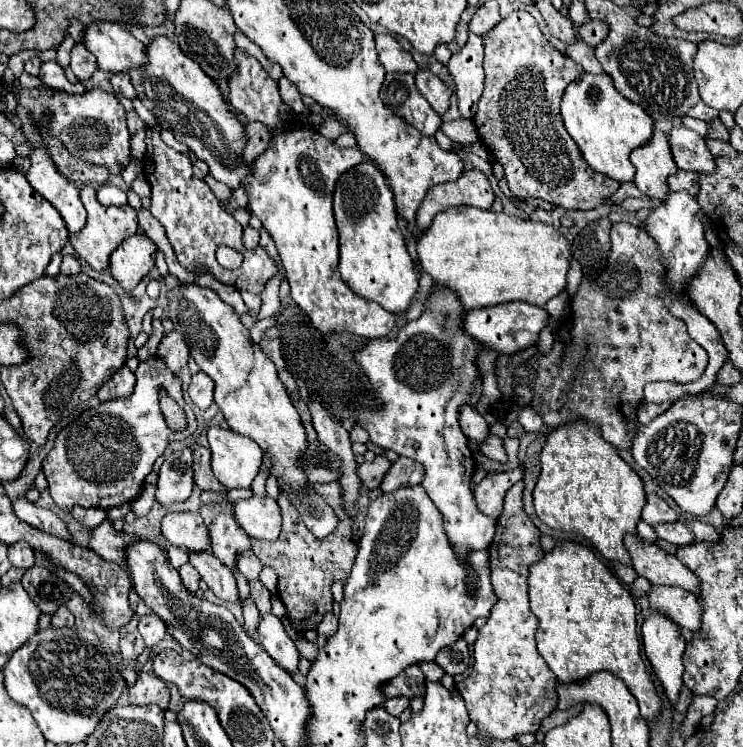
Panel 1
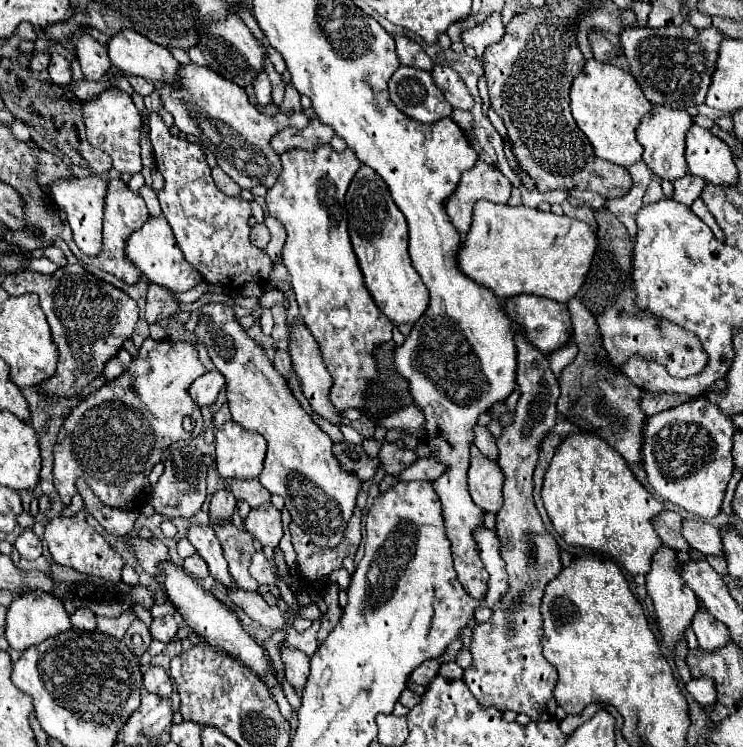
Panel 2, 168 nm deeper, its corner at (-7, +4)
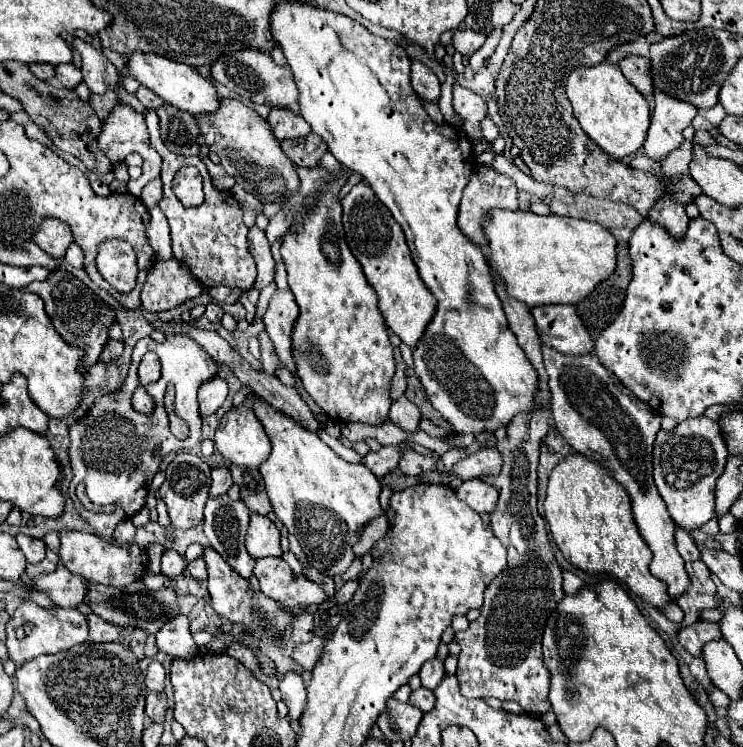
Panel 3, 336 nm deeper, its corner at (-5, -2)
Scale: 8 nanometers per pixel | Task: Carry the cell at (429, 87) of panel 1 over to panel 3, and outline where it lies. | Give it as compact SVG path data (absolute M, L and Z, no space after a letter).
M455 84L453 86L453 108L463 118L463 130L471 138L471 142L483 140L481 120L487 118L485 100L479 94L475 94L473 90L467 90L467 88Z

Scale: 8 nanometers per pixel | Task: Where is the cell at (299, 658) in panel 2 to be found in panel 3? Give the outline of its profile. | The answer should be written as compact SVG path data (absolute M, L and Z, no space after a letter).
M289 672L289 674L283 676L283 680L281 680L281 684L279 684L279 690L281 690L283 702L285 702L287 708L289 708L287 718L289 718L293 724L299 724L301 714L303 714L303 710L305 710L305 702L307 702L303 678L301 678L297 672Z

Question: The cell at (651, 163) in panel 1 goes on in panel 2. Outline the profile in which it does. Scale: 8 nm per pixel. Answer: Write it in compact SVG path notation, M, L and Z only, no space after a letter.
M653 106L653 114L643 118L643 122L637 128L637 140L645 148L643 162L647 168L661 180L677 180L683 174L687 174L687 162L685 162L685 132L693 124L687 110L671 110L663 106Z

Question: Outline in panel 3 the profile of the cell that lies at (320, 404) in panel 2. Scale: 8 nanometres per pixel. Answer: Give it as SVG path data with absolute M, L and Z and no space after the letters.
M277 290L269 302L267 314L263 316L265 332L275 344L279 360L287 362L287 368L295 372L295 364L291 358L291 330L295 324L295 318L299 316L297 302L291 294L291 290Z

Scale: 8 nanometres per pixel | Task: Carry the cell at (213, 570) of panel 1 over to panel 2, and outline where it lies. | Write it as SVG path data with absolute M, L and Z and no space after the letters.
M233 582L233 590L227 590L227 596L231 598L231 602L233 602L235 606L239 606L241 610L245 610L251 620L259 622L261 626L269 628L271 632L275 632L275 630L285 630L285 622L283 622L283 616L281 616L279 608L277 608L277 606L271 608L259 592L241 590L241 588L235 586L235 582Z

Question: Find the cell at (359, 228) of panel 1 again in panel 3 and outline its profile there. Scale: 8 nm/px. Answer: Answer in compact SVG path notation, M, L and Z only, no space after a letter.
M365 182L357 184L341 200L341 206L347 244L353 256L363 266L367 282L375 288L379 296L379 310L383 312L385 324L393 330L393 334L401 338L401 342L405 342L411 350L415 350L419 338L433 320L437 300L431 294L431 290L423 284L417 272L403 230L399 228L399 224L395 224L395 218L391 216L391 212L387 212L387 206L379 202L379 198Z

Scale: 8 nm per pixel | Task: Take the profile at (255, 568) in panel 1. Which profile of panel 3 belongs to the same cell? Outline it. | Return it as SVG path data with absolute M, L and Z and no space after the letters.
M261 558L255 564L253 574L259 580L261 590L287 606L299 604L323 604L327 600L319 584L297 576L283 558Z

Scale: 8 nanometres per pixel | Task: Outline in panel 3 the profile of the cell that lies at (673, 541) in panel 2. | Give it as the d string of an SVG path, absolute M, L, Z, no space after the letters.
M677 528L675 532L675 542L677 542L677 550L681 554L681 558L685 562L693 562L693 560L701 560L701 552L695 546L695 542L691 540L691 536L687 532L683 532L681 528Z

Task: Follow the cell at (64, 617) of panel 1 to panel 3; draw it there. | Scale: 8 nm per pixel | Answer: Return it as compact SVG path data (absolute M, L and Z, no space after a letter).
M89 614L87 618L89 618L89 638L93 642L119 642L121 626L105 622L95 614Z

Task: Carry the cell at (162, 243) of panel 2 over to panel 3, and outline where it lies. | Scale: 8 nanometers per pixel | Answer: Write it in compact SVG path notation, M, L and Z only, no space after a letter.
M159 206L151 208L149 214L151 214L151 222L149 222L149 228L147 228L149 244L153 246L157 260L171 260L173 254L171 254L171 240L169 240L167 218L163 216Z

